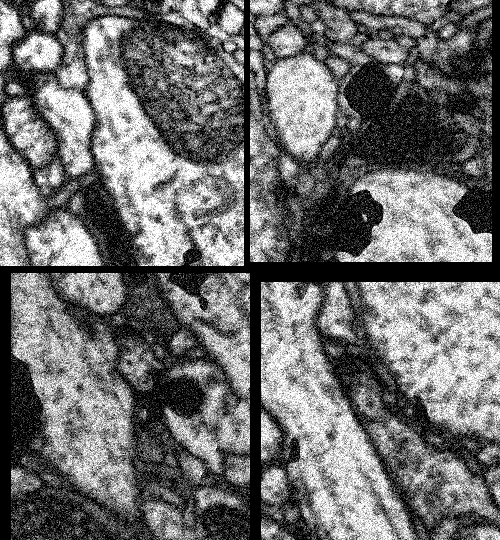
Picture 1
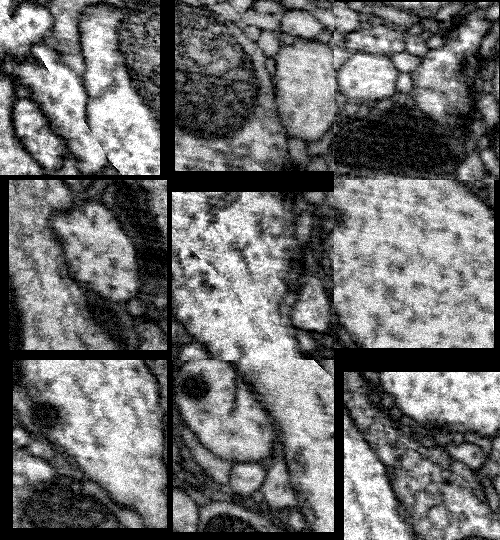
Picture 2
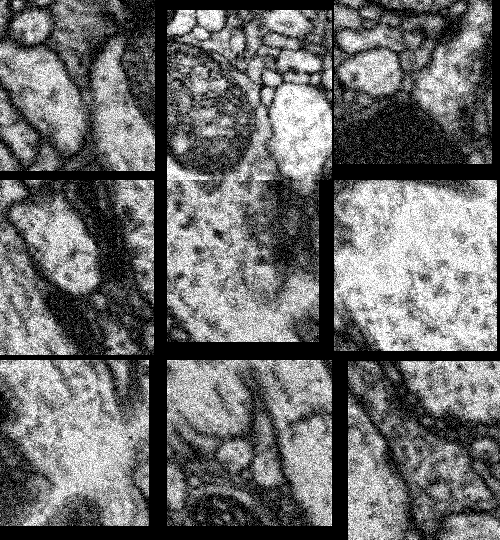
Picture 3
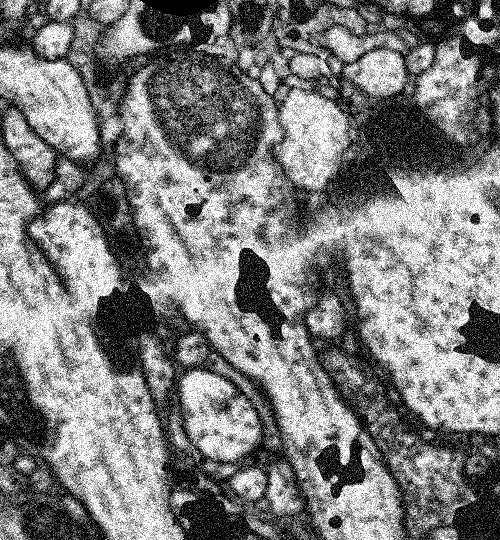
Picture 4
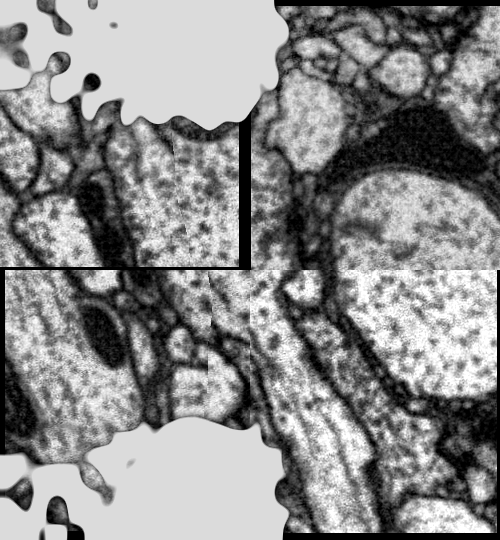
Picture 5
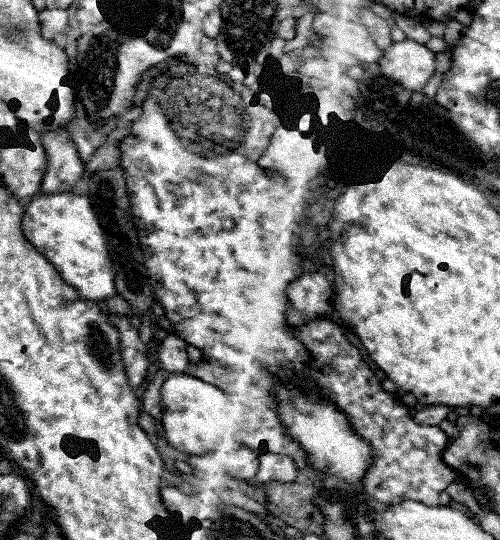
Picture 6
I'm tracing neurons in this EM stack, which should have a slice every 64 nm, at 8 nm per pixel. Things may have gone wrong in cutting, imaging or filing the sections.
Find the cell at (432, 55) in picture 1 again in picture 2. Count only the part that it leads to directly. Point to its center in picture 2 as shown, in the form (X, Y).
(417, 46)

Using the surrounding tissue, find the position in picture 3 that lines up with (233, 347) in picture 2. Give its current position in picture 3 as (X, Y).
(196, 310)

